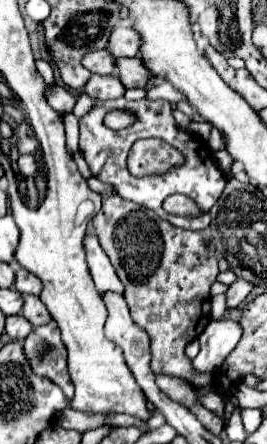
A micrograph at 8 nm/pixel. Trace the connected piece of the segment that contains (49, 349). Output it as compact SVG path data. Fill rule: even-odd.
M51 320L45 326L33 328L31 334L25 338L23 346L33 372L53 380L71 400L73 384L67 374L67 350L59 338L57 322Z

